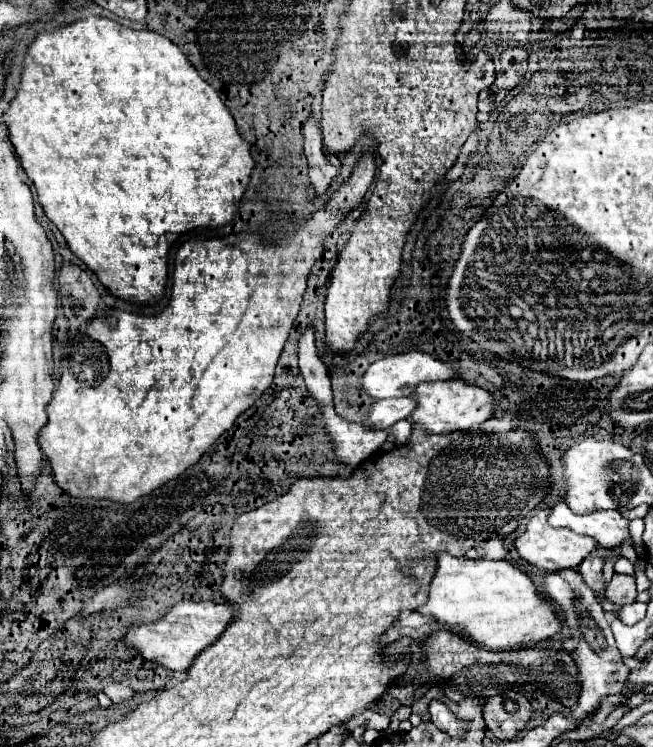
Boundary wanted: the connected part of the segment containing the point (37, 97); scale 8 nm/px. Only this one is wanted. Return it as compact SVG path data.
M90 15L86 19L78 19L74 23L62 25L48 33L38 33L32 45L26 51L22 63L22 79L16 97L12 99L6 111L6 123L10 141L14 145L20 163L36 185L38 201L46 213L46 217L60 229L70 251L90 267L100 283L116 297L132 299L138 303L156 303L164 295L166 277L168 277L168 249L176 241L180 233L196 227L222 227L232 221L238 201L248 185L250 171L254 167L254 159L250 155L250 145L238 135L234 119L226 105L220 101L218 93L198 75L198 71L190 65L186 55L172 43L168 37L156 31L136 31L118 21Z

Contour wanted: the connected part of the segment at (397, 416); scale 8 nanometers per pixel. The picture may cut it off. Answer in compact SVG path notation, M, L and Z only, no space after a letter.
M398 397L398 399L380 399L370 405L366 411L366 427L368 429L388 429L396 421L406 419L410 411L416 407L412 397Z

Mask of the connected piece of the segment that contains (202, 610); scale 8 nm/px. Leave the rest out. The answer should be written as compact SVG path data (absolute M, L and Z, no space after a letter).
M180 601L168 607L166 613L156 621L140 621L128 625L120 641L126 647L138 651L142 659L162 665L168 671L186 671L192 659L202 649L206 649L206 645L218 639L218 635L226 629L230 619L232 619L232 607L228 603L218 605L212 601L204 601L204 603Z

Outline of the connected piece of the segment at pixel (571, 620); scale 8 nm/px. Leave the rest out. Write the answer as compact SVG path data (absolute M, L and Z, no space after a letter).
M562 569L562 573L544 573L540 587L544 597L562 613L564 623L570 631L570 639L576 641L576 647L572 649L572 657L574 663L578 665L580 697L572 713L572 719L584 719L598 707L600 697L616 695L622 691L622 685L630 669L622 663L622 655L616 649L604 609L598 605L594 591L586 585L586 581L582 581L578 569Z

